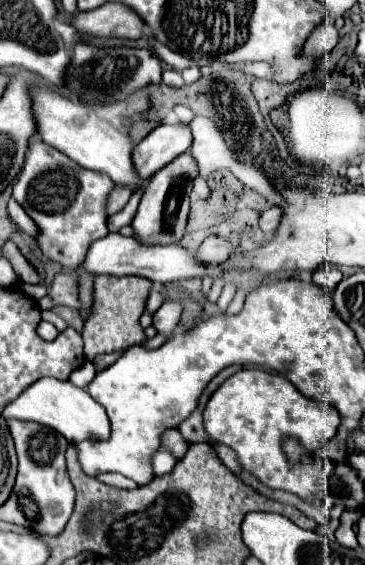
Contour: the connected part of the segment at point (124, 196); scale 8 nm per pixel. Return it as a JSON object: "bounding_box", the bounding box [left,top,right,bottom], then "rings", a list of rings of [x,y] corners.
{"bounding_box":[108,186,132,214],"rings":[[[114,186],[112,196],[110,196],[110,202],[108,202],[108,214],[120,212],[126,206],[126,202],[128,202],[130,196],[132,196],[132,190],[130,188],[118,188],[118,186]]]}

